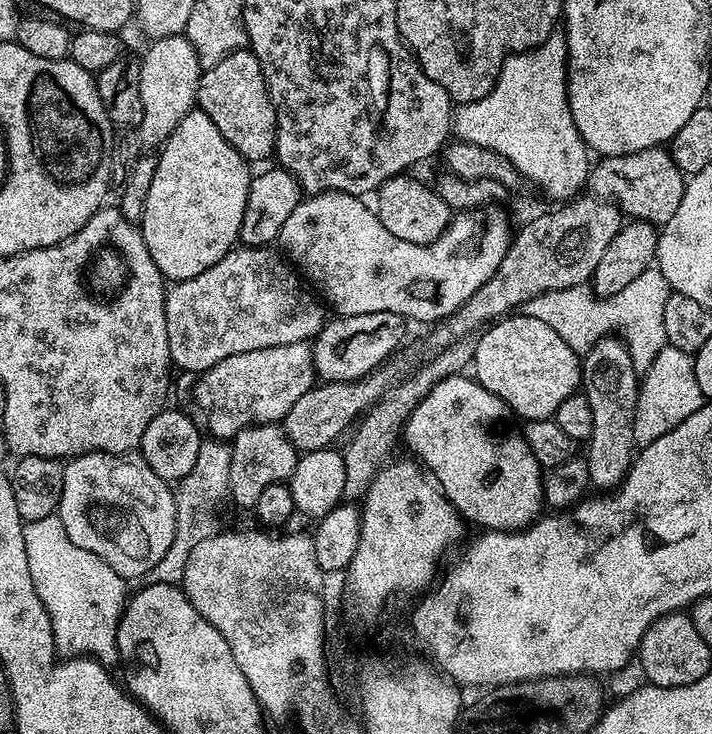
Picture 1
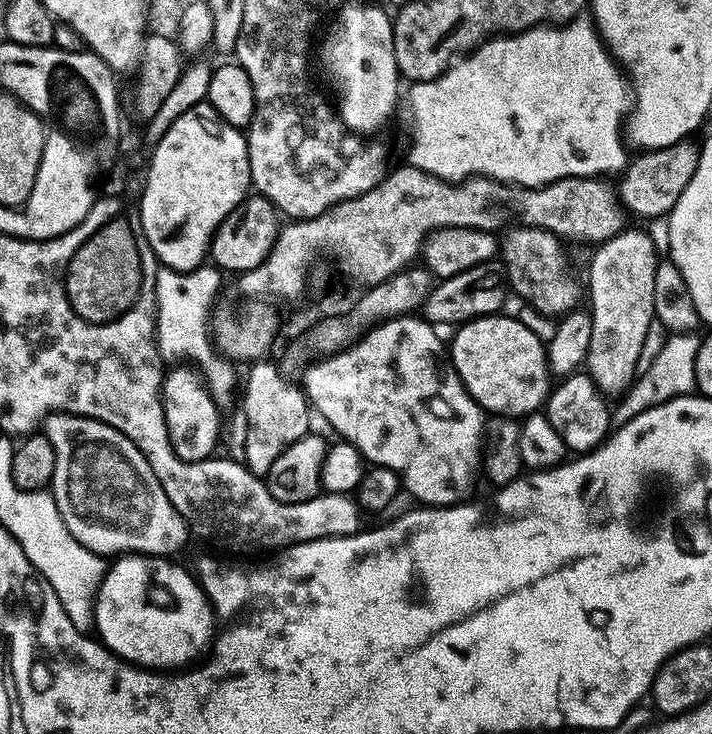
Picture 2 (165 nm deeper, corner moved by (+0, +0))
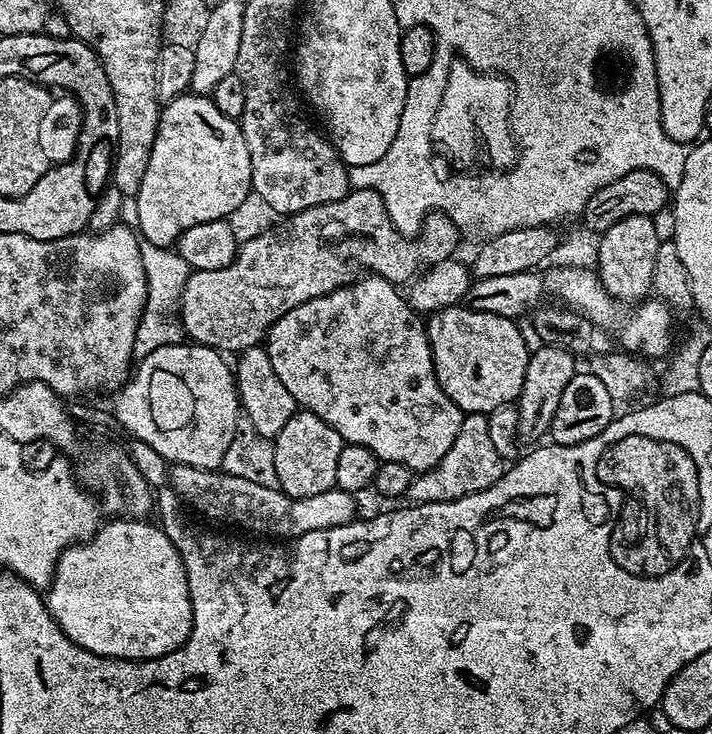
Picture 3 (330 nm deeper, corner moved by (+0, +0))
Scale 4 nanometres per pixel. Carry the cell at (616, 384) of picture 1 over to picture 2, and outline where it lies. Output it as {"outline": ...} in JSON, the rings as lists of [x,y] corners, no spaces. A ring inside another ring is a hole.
{"outline":[[[629,227],[614,238],[603,241],[588,268],[586,292],[592,295],[592,329],[586,371],[601,392],[620,394],[638,375],[642,342],[656,319],[654,274],[658,257],[656,244],[644,232]]]}

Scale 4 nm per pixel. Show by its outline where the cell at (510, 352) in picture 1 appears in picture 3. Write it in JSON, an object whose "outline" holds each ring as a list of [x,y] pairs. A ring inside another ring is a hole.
{"outline":[[[457,306],[431,313],[427,317],[426,327],[438,382],[450,398],[450,402],[458,405],[461,412],[487,414],[493,412],[498,406],[516,404],[519,401],[530,353],[522,340],[522,334],[519,333],[519,326],[515,319],[489,312],[475,312],[473,308],[467,306]]]}

